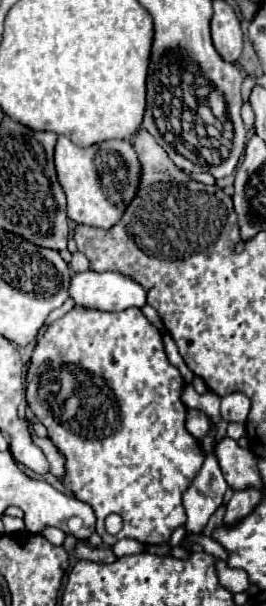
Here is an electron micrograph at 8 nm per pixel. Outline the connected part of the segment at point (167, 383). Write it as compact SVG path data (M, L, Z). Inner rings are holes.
M74 306L64 318L52 322L48 326L48 330L44 332L44 336L38 340L38 344L34 348L30 368L28 368L28 374L26 374L26 400L28 400L28 406L36 414L38 422L46 426L48 438L52 440L56 450L66 460L66 474L62 476L62 484L68 490L72 490L72 494L78 500L88 502L94 508L96 520L98 520L96 522L96 532L102 536L104 544L108 544L108 546L114 546L122 538L134 538L140 544L164 544L164 542L170 540L172 532L178 526L184 526L184 522L186 522L186 512L182 508L182 494L192 484L194 476L198 476L206 456L204 456L200 440L194 440L194 436L190 436L190 432L186 432L186 412L188 412L188 408L182 402L182 390L184 390L184 378L182 378L180 370L174 364L168 362L164 342L162 342L162 334L142 314L140 308L126 308L122 312L98 312L98 310L92 310L92 308ZM112 512L120 514L122 520L124 520L124 528L116 536L108 534L106 528L104 528L104 518L108 514L112 514Z

